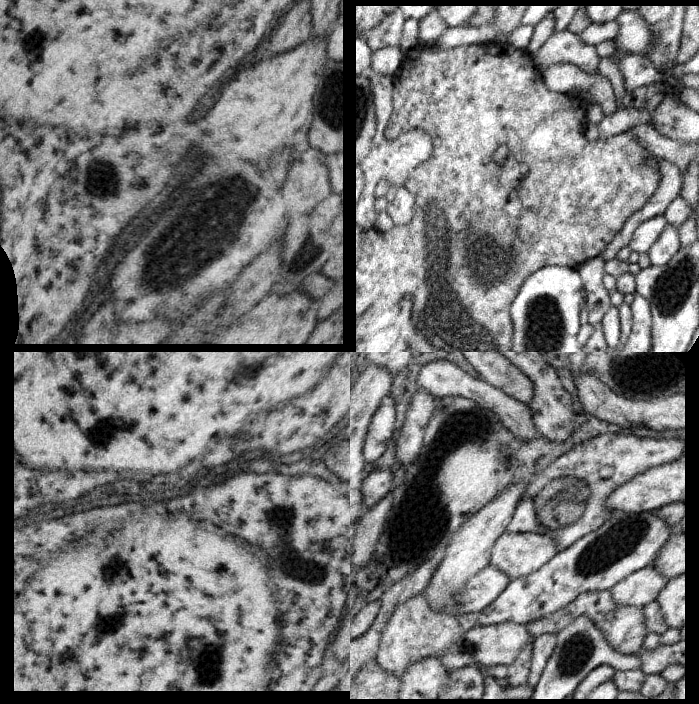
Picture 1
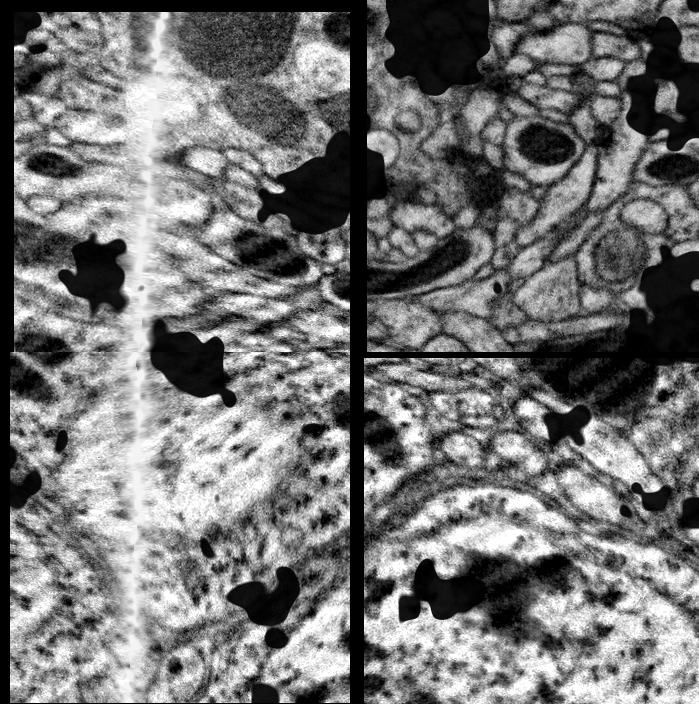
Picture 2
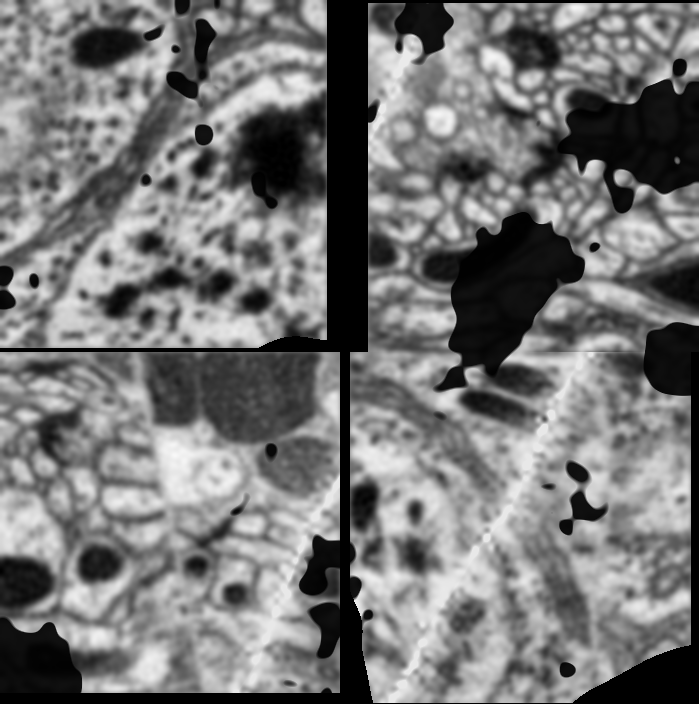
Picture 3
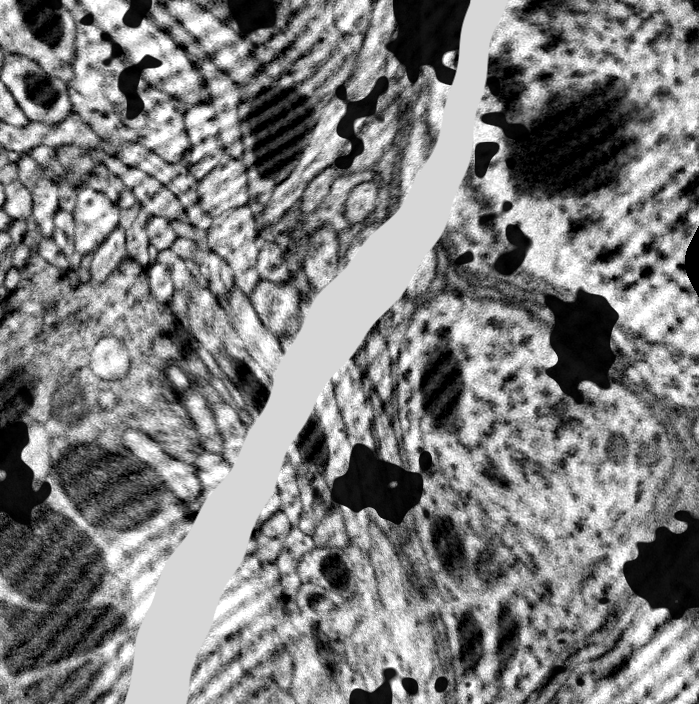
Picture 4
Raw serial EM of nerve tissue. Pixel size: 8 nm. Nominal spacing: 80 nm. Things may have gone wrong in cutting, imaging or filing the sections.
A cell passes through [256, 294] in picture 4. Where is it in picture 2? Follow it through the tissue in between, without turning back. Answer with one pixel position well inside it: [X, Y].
[411, 324]

